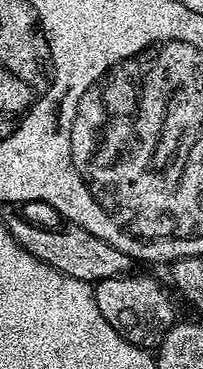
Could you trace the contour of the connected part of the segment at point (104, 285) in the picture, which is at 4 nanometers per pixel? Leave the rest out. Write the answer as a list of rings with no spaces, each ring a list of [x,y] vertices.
[[[115,277],[105,281],[97,281],[94,285],[94,299],[98,303],[100,317],[122,335],[132,345],[149,351],[155,350],[162,343],[166,331],[176,324],[178,314],[172,302],[173,294],[163,289],[152,277]]]

